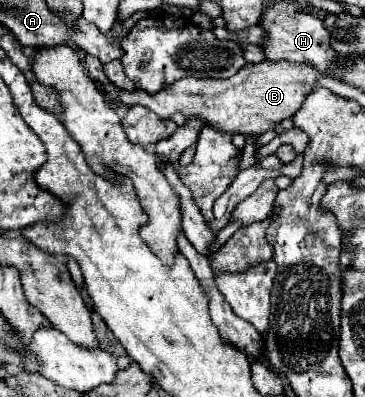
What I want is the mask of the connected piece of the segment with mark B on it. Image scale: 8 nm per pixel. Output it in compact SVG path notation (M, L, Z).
M85 56L85 66L87 72L91 74L93 80L101 82L105 86L105 92L111 96L113 106L117 106L117 100L121 100L125 106L135 106L141 104L149 110L153 110L159 118L171 118L175 110L183 112L185 116L201 116L207 124L211 124L217 130L223 132L239 132L243 136L247 134L263 134L269 130L275 130L283 120L291 118L307 94L313 92L315 84L319 78L329 76L335 78L327 72L315 70L311 64L295 64L287 60L279 62L269 62L263 60L259 64L247 64L243 66L235 76L227 80L215 80L215 78L183 78L173 82L169 88L159 90L157 94L143 94L141 90L133 92L123 92L115 90L115 86L109 84L103 72L103 64L97 58Z

